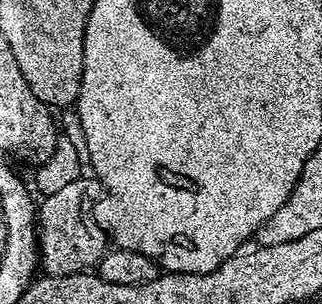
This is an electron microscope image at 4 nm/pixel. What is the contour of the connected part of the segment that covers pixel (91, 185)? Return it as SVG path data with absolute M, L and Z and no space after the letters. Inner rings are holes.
M80 175L62 191L53 191L42 198L37 209L37 244L41 269L46 276L64 277L98 266L99 258L109 248L109 238L95 222L95 203L101 196L100 186L91 175Z

